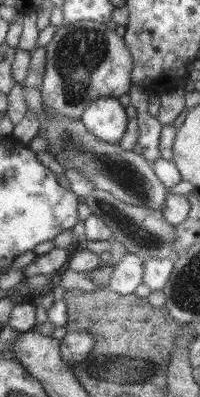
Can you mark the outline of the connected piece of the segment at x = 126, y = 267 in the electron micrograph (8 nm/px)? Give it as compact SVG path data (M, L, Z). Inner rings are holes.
M125 252L125 256L113 266L108 286L119 295L133 294L137 285L142 283L143 263L139 256Z

